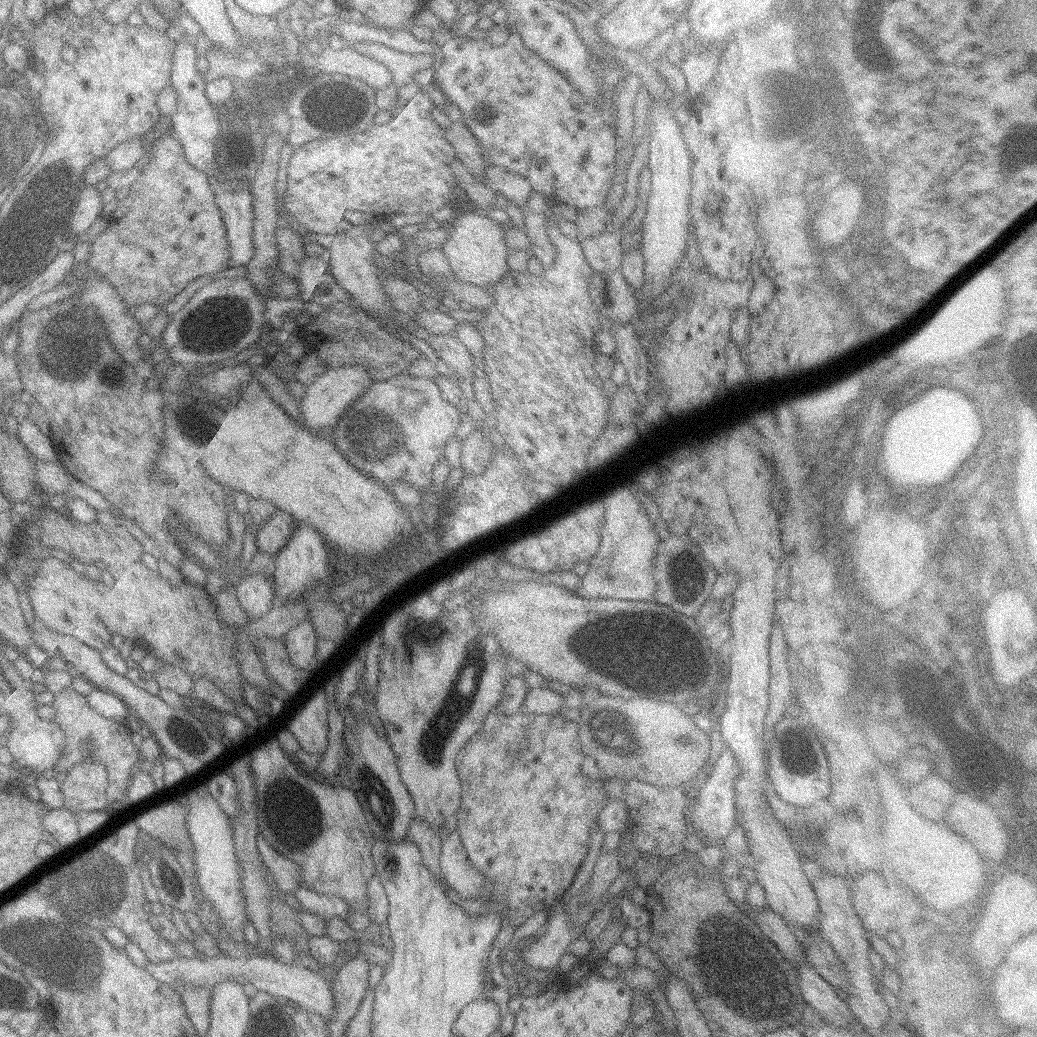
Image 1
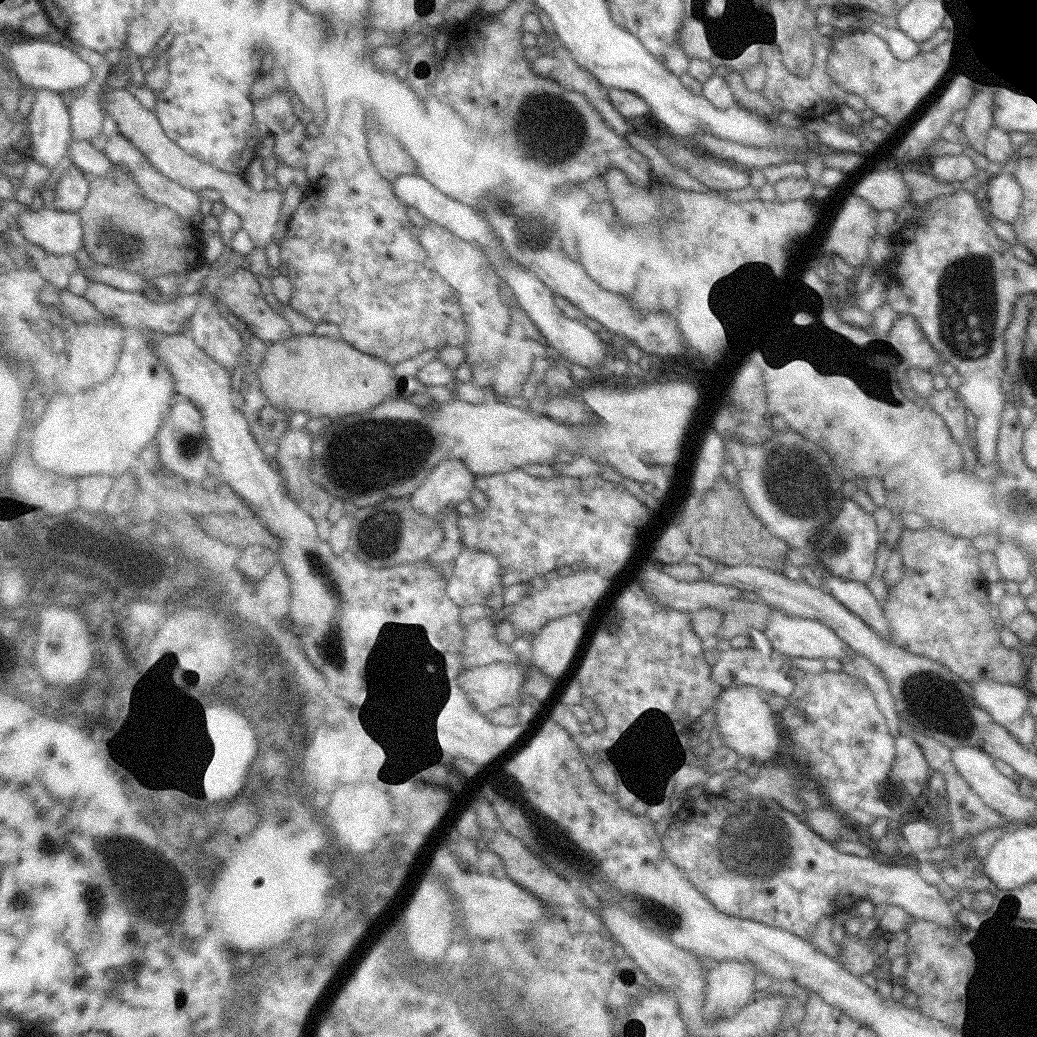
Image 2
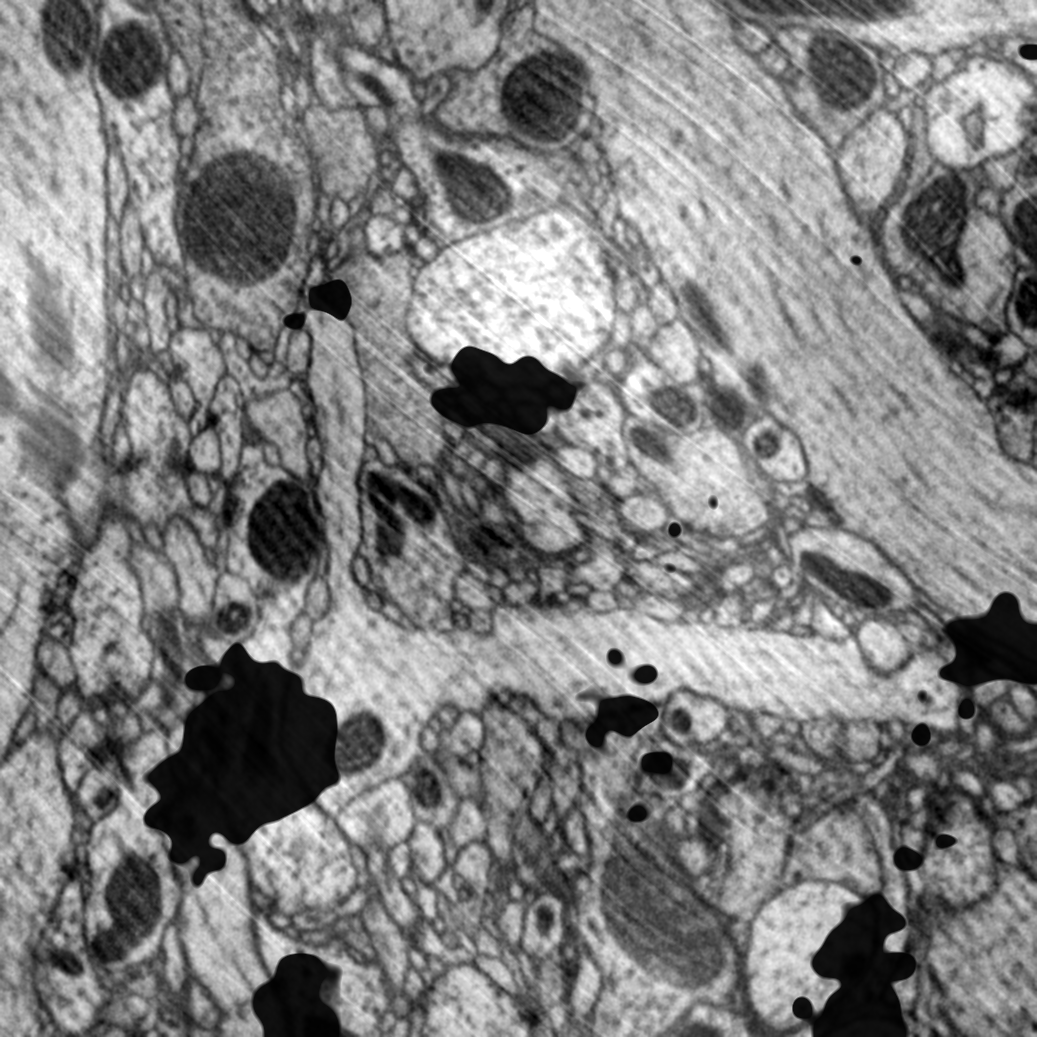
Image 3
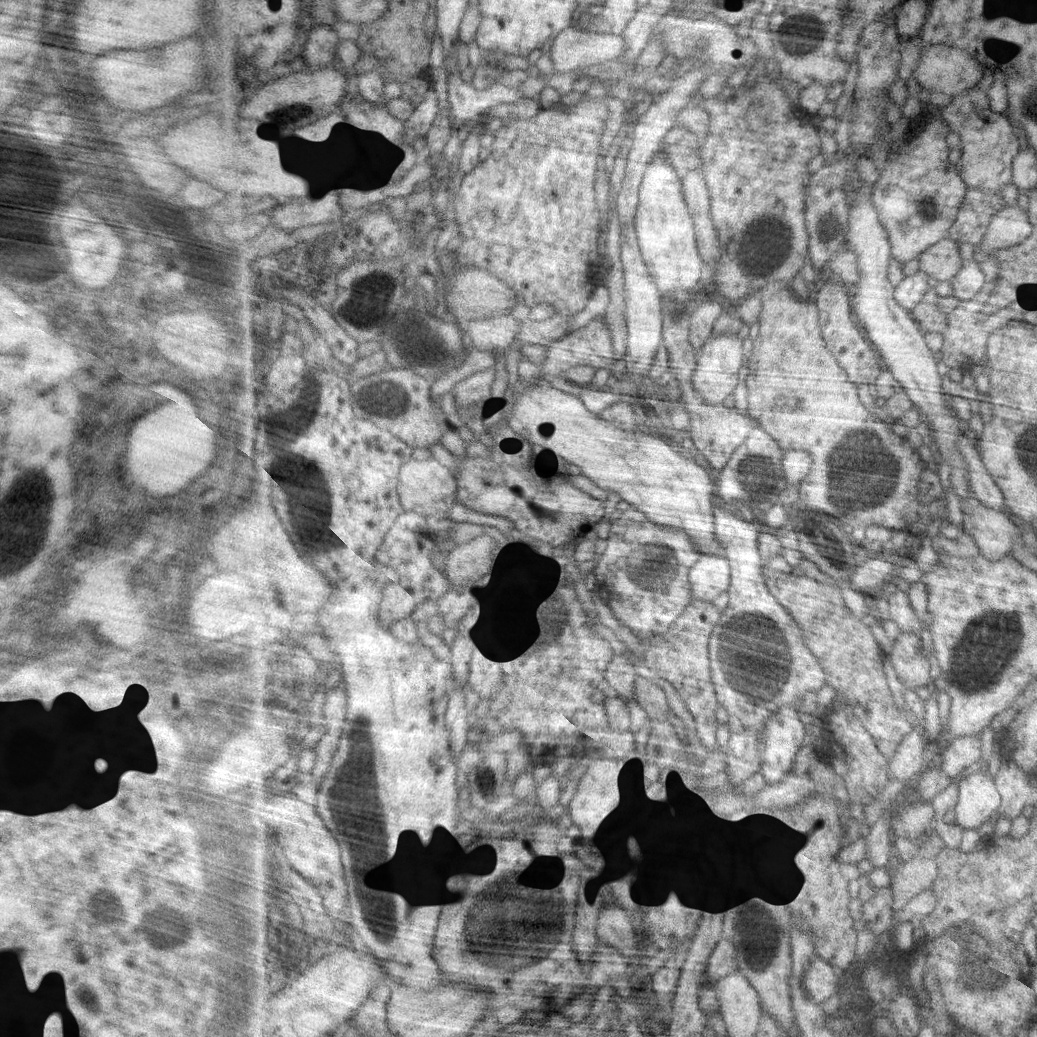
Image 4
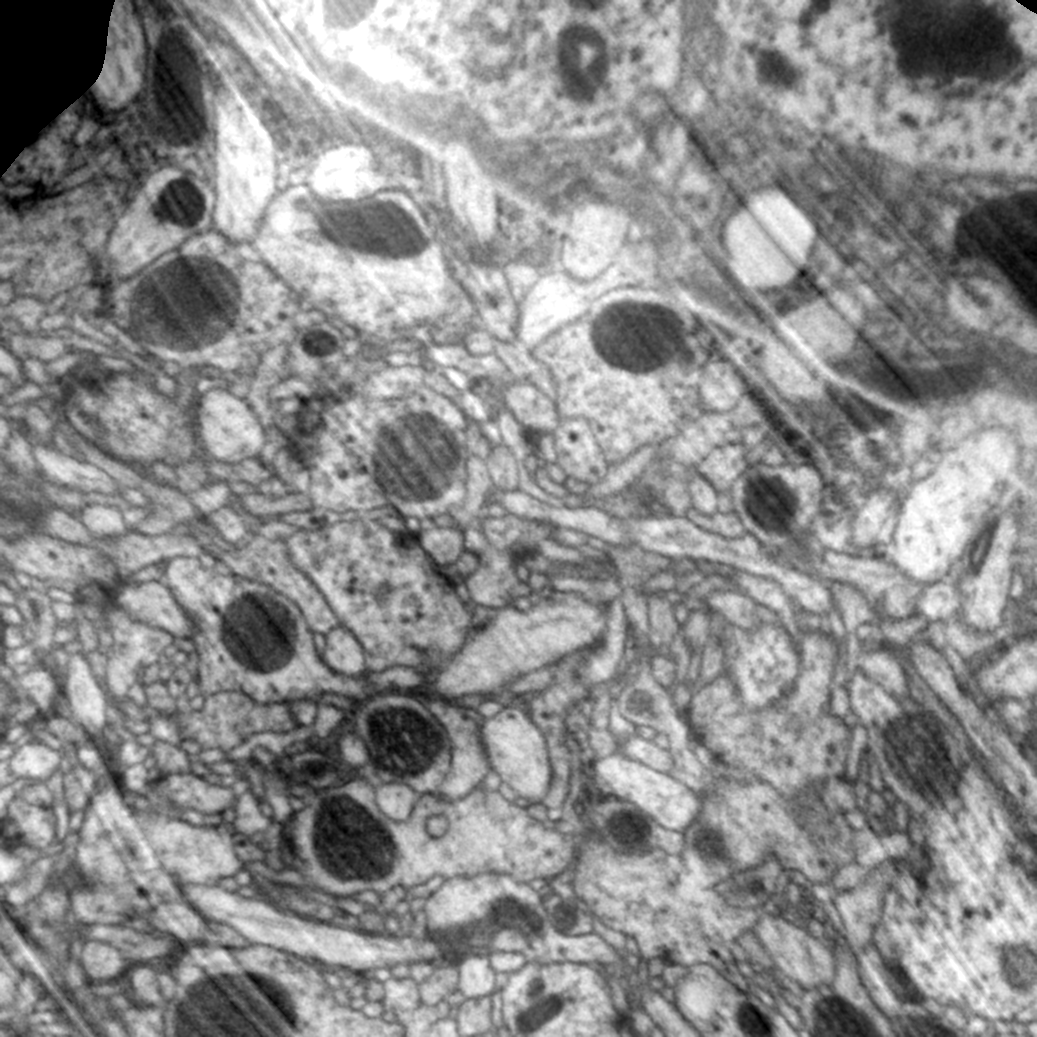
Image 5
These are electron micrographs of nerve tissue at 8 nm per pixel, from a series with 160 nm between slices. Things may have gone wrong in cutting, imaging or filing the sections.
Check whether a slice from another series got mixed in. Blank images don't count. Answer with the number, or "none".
3

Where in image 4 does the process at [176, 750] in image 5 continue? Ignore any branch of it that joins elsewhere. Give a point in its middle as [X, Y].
[912, 667]

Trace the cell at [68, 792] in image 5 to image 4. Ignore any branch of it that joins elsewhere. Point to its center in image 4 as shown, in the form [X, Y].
[960, 755]

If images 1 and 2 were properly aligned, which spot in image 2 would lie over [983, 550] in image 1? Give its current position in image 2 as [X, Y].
[104, 720]

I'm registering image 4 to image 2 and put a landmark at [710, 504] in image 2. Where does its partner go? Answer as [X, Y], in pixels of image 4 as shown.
[680, 622]

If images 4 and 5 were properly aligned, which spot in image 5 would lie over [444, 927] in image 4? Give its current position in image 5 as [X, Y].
[231, 250]

